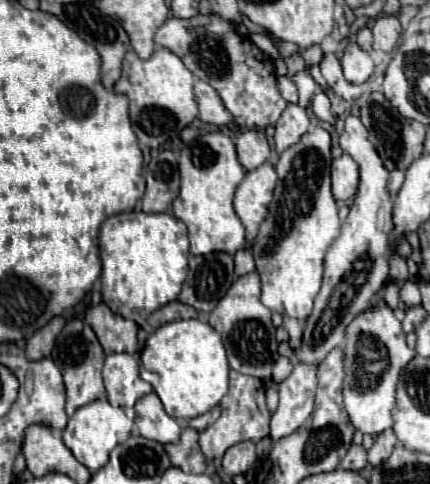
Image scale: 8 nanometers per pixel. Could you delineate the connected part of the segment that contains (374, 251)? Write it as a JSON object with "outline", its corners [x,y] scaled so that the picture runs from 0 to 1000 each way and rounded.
{"outline":[[[812,238],[802,246],[802,267],[793,275],[788,295],[793,308],[835,337],[840,378],[816,424],[812,448],[793,469],[793,486],[774,498],[756,527],[751,589],[733,614],[733,634],[714,659],[700,713],[686,721],[691,746],[709,754],[742,754],[770,721],[798,713],[807,671],[826,659],[826,651],[858,634],[858,626],[886,601],[891,585],[905,576],[900,486],[914,469],[914,411],[900,399],[905,353],[891,349],[891,333],[881,333],[881,320],[872,316],[872,308],[863,308],[863,295],[853,291],[853,271],[844,267],[835,242]]]}

